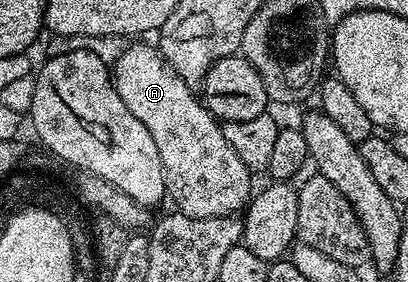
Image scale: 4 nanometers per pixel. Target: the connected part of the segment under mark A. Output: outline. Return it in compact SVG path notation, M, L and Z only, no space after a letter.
M136 42L133 46L125 47L124 52L115 60L114 79L116 89L130 106L134 118L150 130L154 138L154 146L158 146L158 158L162 158L162 170L164 171L164 186L167 199L176 203L175 211L181 216L190 218L210 218L216 212L216 204L220 204L220 192L224 192L224 156L232 156L234 150L230 142L226 142L221 121L213 116L203 99L199 95L192 93L193 85L189 81L177 76L172 65L168 63L160 54L159 47L152 48L148 42Z

